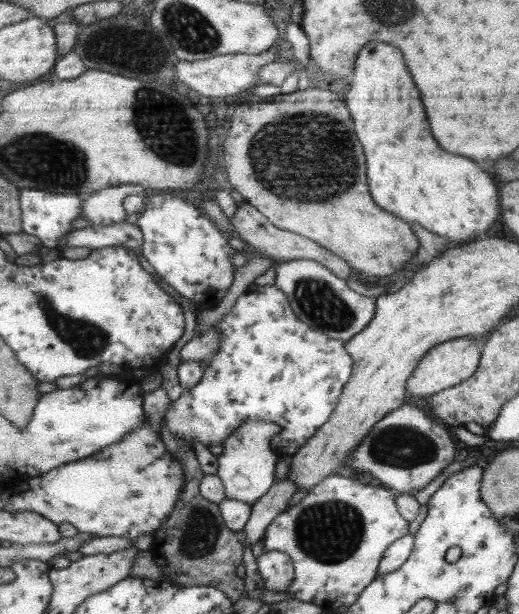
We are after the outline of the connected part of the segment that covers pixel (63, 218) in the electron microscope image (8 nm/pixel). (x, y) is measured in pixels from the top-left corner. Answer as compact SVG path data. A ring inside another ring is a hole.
M19 189L19 201L21 206L21 225L23 232L40 238L41 246L59 250L60 256L67 246L63 238L72 230L70 224L81 217L82 196L78 194L54 194L42 192L42 190Z

